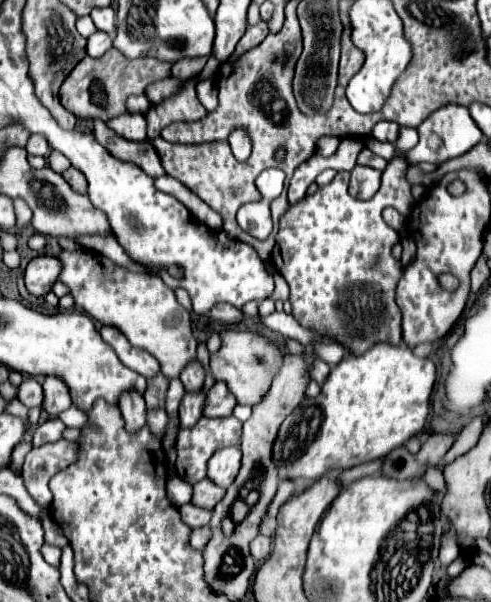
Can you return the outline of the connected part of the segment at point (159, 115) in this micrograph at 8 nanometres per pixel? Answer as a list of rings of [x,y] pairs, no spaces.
[[[198,78],[186,80],[186,86],[182,90],[182,94],[178,94],[176,102],[168,100],[162,104],[152,106],[146,112],[146,120],[148,120],[148,136],[150,138],[158,138],[160,132],[174,122],[192,122],[192,120],[202,120],[208,110],[202,106],[202,102],[196,96],[196,82]]]

